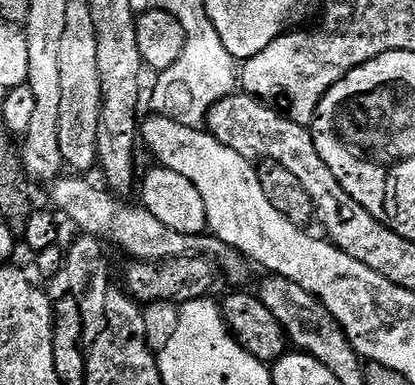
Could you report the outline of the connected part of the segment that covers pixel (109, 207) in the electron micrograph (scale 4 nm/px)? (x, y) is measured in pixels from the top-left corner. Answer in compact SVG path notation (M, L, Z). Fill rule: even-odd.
M57 177L51 180L52 203L61 216L65 215L72 223L80 226L79 230L86 235L94 235L105 244L113 243L116 247L121 247L126 254L132 255L133 260L145 259L154 261L155 259L173 259L183 255L203 255L213 260L232 285L244 285L248 279L248 259L242 256L234 248L230 248L222 241L216 239L211 233L201 233L198 235L187 235L178 233L178 229L170 229L170 225L162 225L154 213L150 213L142 205L131 207L128 201L117 197L107 190L99 191L96 187L91 187L87 183L87 178L72 177L76 179L64 179Z

